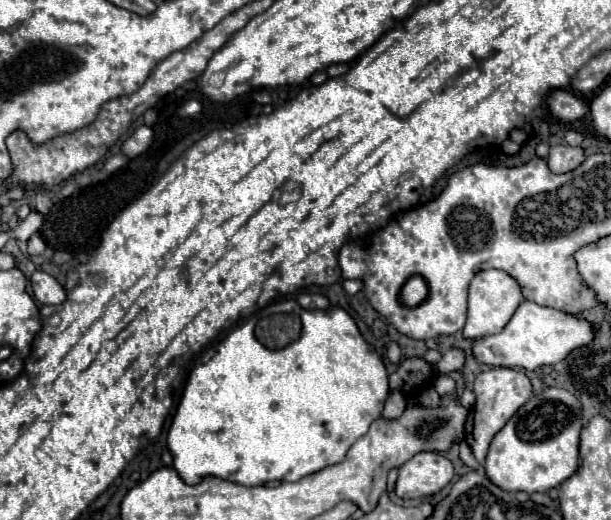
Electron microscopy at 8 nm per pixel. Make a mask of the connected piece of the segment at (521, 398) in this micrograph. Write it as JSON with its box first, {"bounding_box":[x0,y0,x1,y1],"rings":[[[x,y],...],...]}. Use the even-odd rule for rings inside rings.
{"bounding_box":[467,368,535,462],"rings":[[[491,368],[487,372],[481,372],[475,378],[475,386],[473,392],[477,390],[477,402],[475,406],[469,410],[469,418],[467,418],[467,428],[469,428],[469,446],[477,458],[477,462],[483,462],[487,456],[487,448],[493,440],[493,436],[507,424],[507,420],[523,406],[527,404],[535,394],[531,388],[529,378],[513,368]]]}

